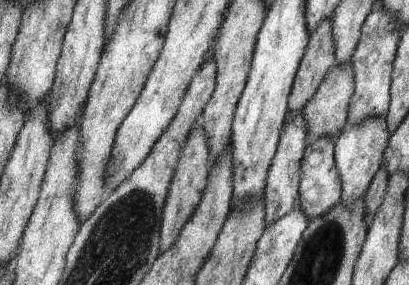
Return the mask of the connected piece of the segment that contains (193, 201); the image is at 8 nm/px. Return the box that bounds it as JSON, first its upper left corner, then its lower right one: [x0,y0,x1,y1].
[160,125,212,256]

